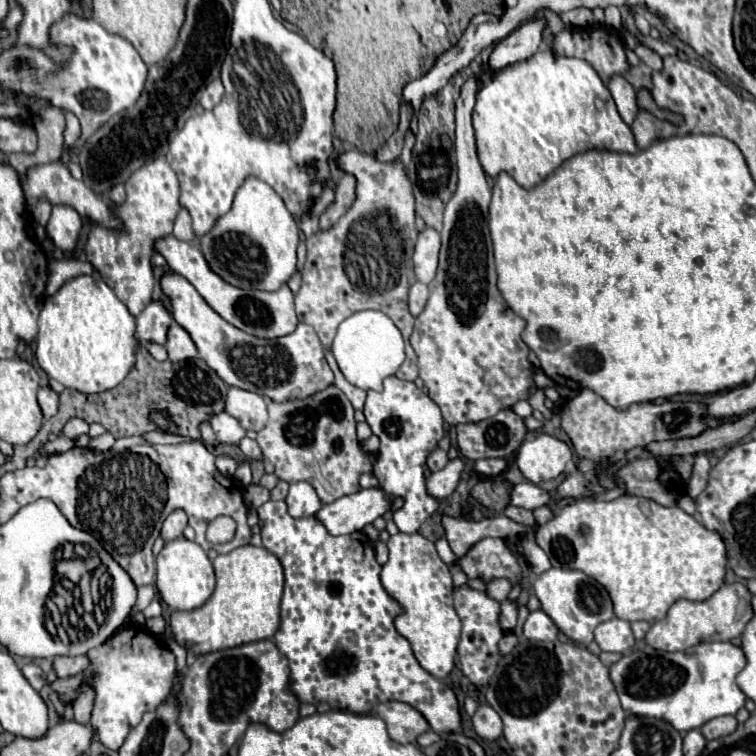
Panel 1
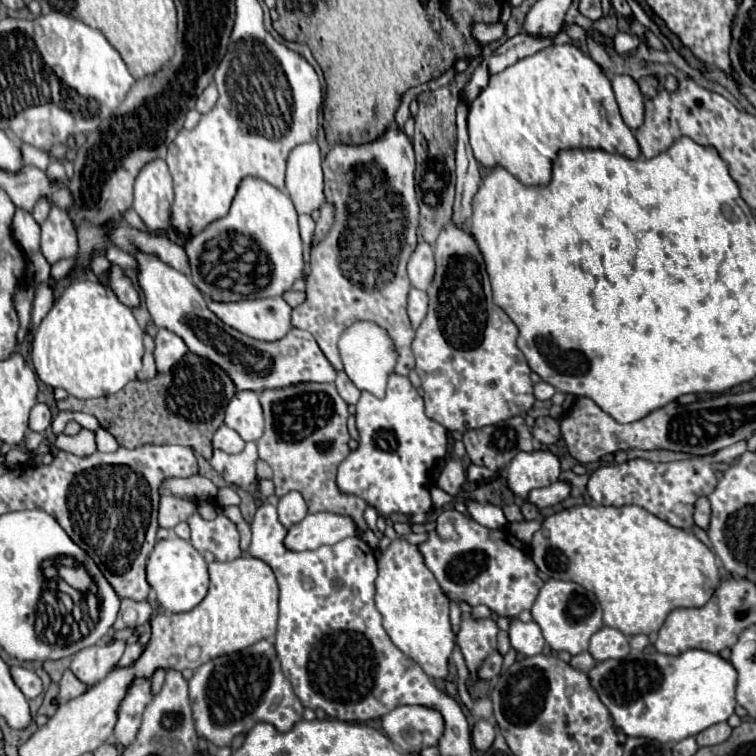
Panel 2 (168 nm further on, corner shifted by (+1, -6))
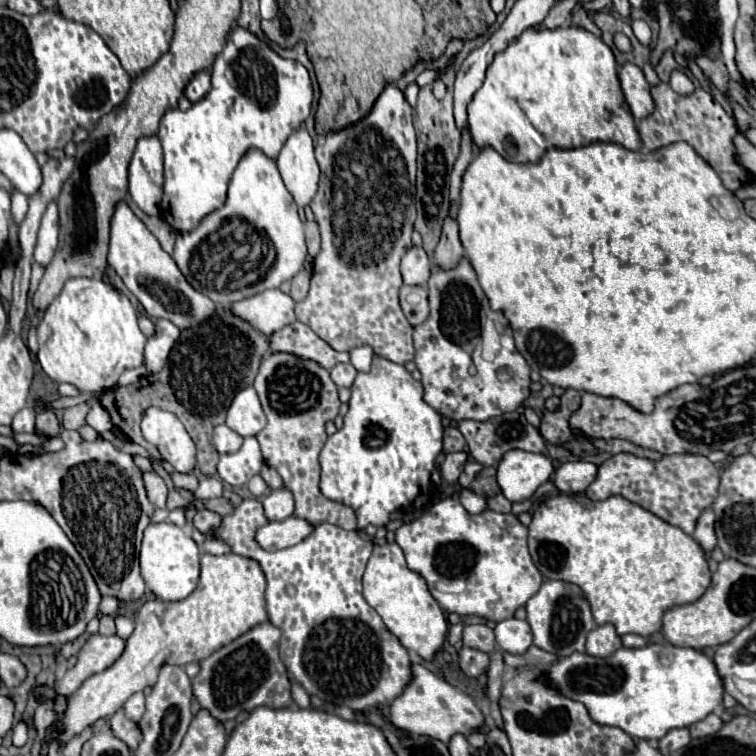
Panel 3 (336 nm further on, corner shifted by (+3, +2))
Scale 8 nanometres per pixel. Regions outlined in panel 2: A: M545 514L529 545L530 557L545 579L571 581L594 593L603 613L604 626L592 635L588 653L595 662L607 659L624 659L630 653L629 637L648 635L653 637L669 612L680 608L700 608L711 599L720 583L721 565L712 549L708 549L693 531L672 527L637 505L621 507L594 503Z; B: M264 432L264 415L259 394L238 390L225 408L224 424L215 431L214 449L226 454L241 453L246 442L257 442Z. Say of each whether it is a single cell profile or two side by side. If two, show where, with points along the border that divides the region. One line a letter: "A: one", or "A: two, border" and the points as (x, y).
A: two, border (604, 626), (616, 628), (628, 637)
B: two, border (224, 424), (232, 428), (246, 441)

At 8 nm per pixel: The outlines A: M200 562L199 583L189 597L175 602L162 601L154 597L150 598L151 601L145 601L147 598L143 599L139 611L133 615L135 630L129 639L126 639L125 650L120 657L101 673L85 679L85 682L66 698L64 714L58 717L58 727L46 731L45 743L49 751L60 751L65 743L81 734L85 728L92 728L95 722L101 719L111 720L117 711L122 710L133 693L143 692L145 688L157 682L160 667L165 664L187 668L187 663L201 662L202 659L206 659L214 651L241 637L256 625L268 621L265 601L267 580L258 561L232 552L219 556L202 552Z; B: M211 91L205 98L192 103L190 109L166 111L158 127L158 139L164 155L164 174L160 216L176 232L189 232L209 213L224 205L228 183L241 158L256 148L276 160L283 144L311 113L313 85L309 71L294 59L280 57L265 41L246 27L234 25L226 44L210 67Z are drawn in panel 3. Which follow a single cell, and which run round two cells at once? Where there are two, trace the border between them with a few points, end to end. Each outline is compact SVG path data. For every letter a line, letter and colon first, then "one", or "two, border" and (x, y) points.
A: one
B: one

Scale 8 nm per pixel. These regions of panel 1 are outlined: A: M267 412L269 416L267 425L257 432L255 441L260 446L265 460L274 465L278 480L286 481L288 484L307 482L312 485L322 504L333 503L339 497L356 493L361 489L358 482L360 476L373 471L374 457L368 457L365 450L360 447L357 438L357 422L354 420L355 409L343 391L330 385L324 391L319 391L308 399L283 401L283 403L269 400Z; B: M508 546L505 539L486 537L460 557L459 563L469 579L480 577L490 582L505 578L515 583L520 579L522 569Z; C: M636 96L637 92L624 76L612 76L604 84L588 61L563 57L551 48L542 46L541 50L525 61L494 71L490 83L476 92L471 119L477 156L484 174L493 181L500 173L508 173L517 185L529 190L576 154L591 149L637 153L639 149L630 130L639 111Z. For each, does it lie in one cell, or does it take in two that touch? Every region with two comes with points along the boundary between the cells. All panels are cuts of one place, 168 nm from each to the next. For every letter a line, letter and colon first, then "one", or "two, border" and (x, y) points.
A: one
B: one
C: two, border (607, 84), (606, 88), (614, 101), (619, 116), (629, 126)

